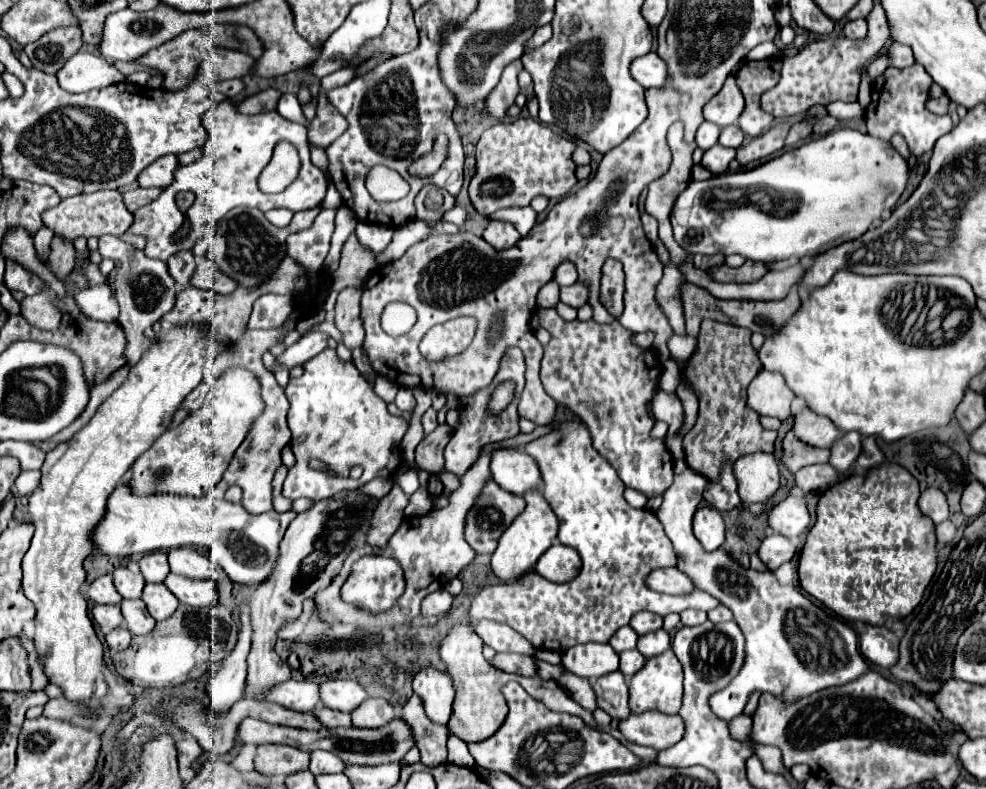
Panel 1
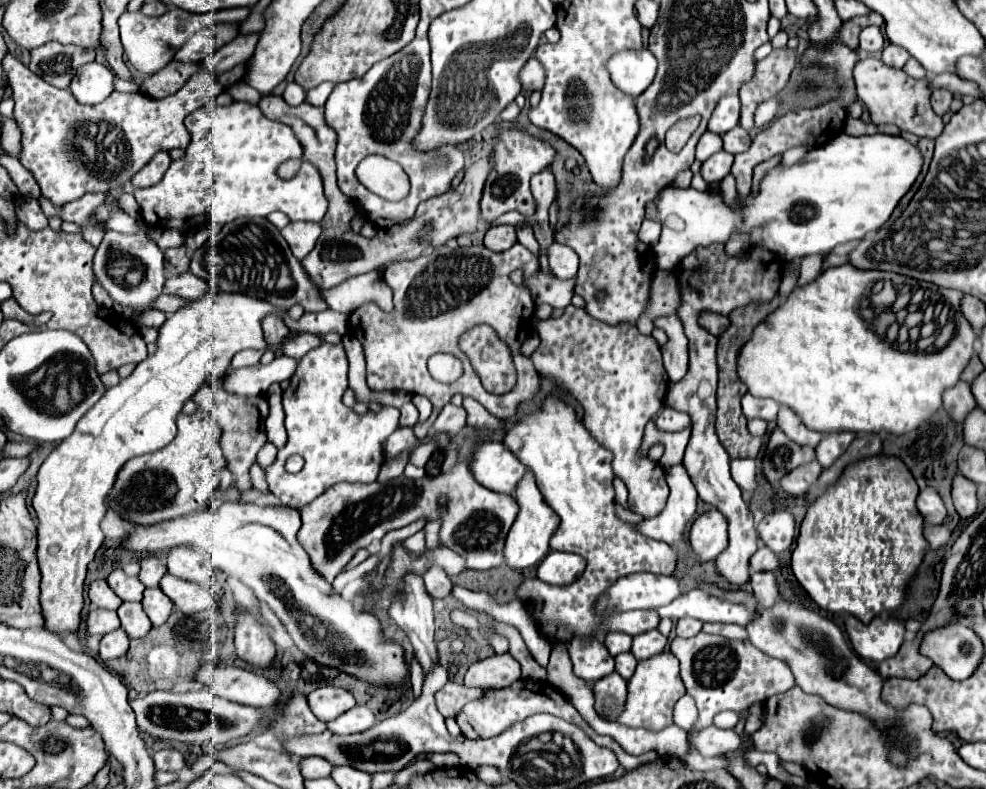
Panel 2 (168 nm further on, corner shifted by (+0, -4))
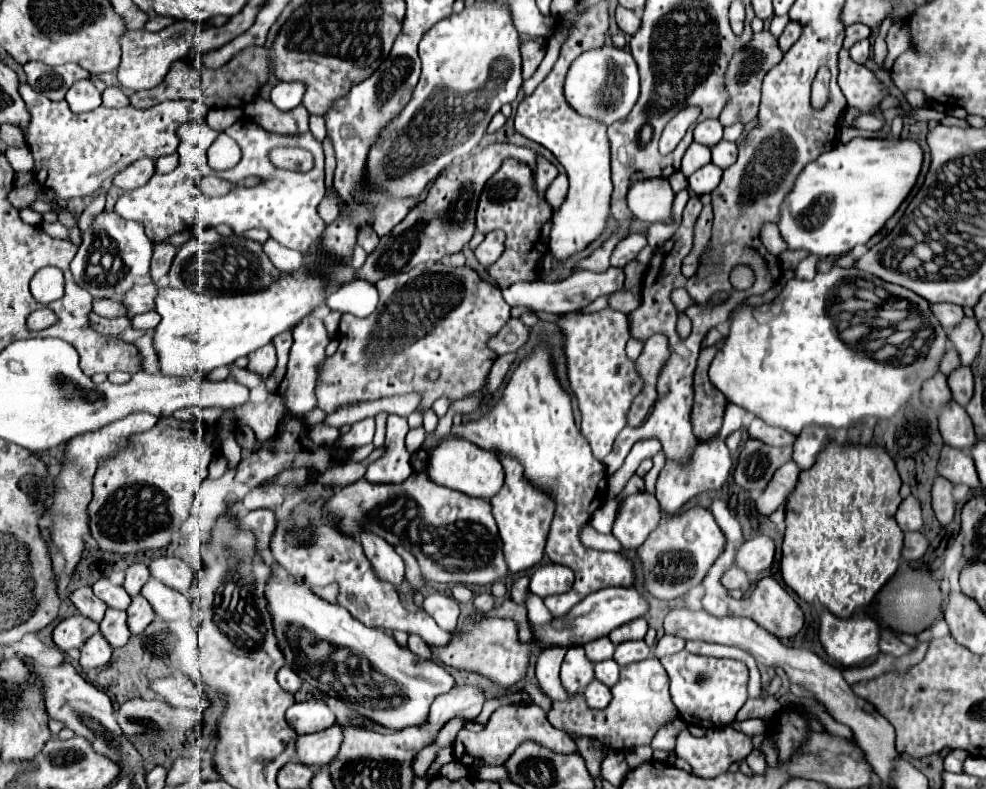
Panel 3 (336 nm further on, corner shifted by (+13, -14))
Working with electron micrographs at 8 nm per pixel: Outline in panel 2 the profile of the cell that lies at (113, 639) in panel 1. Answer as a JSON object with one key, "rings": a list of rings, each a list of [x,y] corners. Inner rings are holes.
{"rings":[[[117,628],[111,634],[103,636],[99,654],[101,654],[101,660],[111,660],[127,654],[127,650],[129,650],[129,636],[127,632],[123,632],[123,628]]]}

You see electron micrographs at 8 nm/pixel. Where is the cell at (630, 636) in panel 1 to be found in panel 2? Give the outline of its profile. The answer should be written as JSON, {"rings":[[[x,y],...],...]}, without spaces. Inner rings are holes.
{"rings":[[[609,632],[607,640],[605,640],[605,646],[611,652],[611,656],[617,656],[621,652],[631,650],[631,640],[633,638],[629,634],[625,634],[625,632]]]}

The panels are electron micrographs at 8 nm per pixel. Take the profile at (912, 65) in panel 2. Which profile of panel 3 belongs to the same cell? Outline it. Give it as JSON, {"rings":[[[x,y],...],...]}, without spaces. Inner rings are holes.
{"rings":[[[910,90],[910,92],[906,92],[904,96],[906,96],[906,100],[910,102],[912,108],[924,108],[924,106],[930,106],[928,98],[926,98],[920,90]]]}

